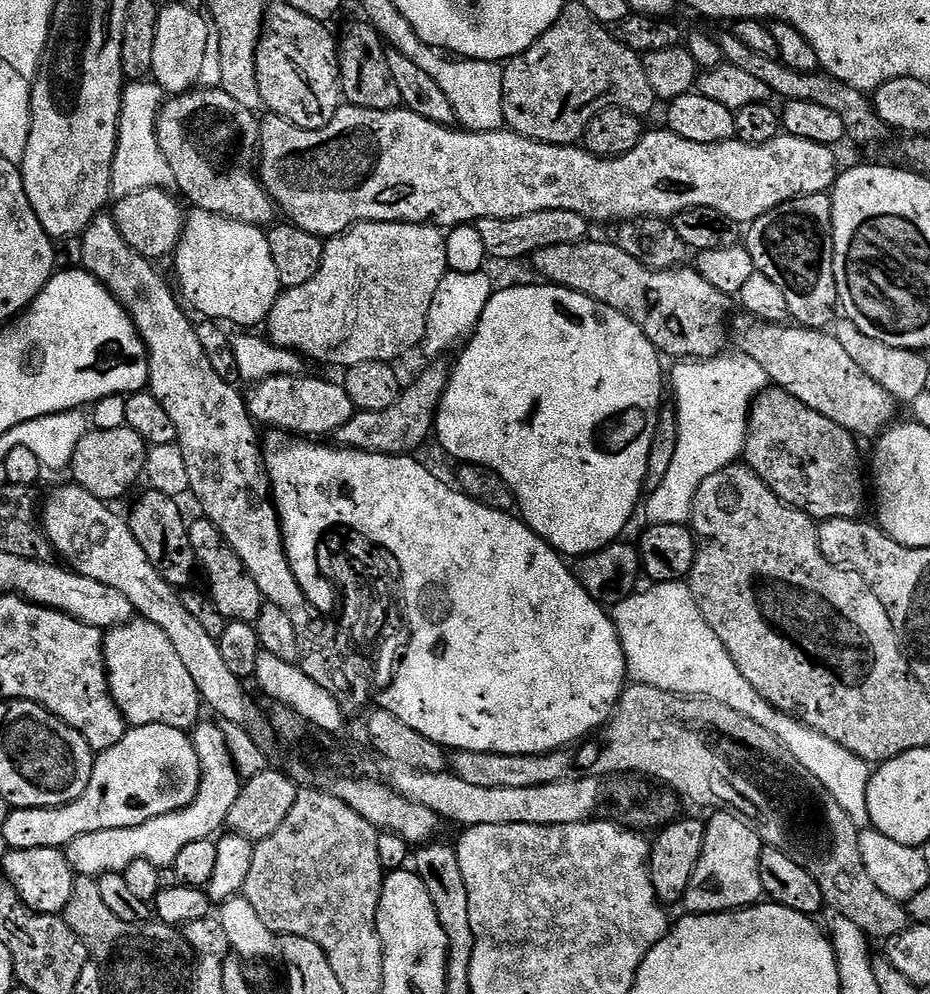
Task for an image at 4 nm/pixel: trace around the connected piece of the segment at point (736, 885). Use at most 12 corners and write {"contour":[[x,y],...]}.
{"contour":[[716,810],[682,904],[735,912],[765,899],[766,847],[747,820]]}

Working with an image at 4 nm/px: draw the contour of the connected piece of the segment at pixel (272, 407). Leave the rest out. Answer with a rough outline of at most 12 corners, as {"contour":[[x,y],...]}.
{"contour":[[308,375],[251,385],[253,421],[328,438],[354,409],[343,383]]}

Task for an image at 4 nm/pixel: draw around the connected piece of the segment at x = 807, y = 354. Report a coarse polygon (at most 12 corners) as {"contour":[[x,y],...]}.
{"contour":[[736,324],[775,387],[875,438],[897,419],[835,334]]}

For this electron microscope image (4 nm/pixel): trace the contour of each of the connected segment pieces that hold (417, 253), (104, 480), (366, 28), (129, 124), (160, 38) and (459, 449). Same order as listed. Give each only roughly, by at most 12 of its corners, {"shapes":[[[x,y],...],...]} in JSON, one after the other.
{"shapes":[[[356,224],[281,291],[279,348],[347,370],[416,348],[431,224]],[[130,427],[89,430],[71,479],[120,500],[141,483],[149,445]],[[367,22],[338,40],[340,94],[366,110],[401,107],[388,48]],[[152,82],[120,98],[112,162],[116,200],[176,188],[156,138],[166,99]],[[184,4],[160,8],[151,79],[187,92],[210,50],[210,24]],[[493,291],[434,436],[561,556],[637,515],[666,392],[630,318]]]}

